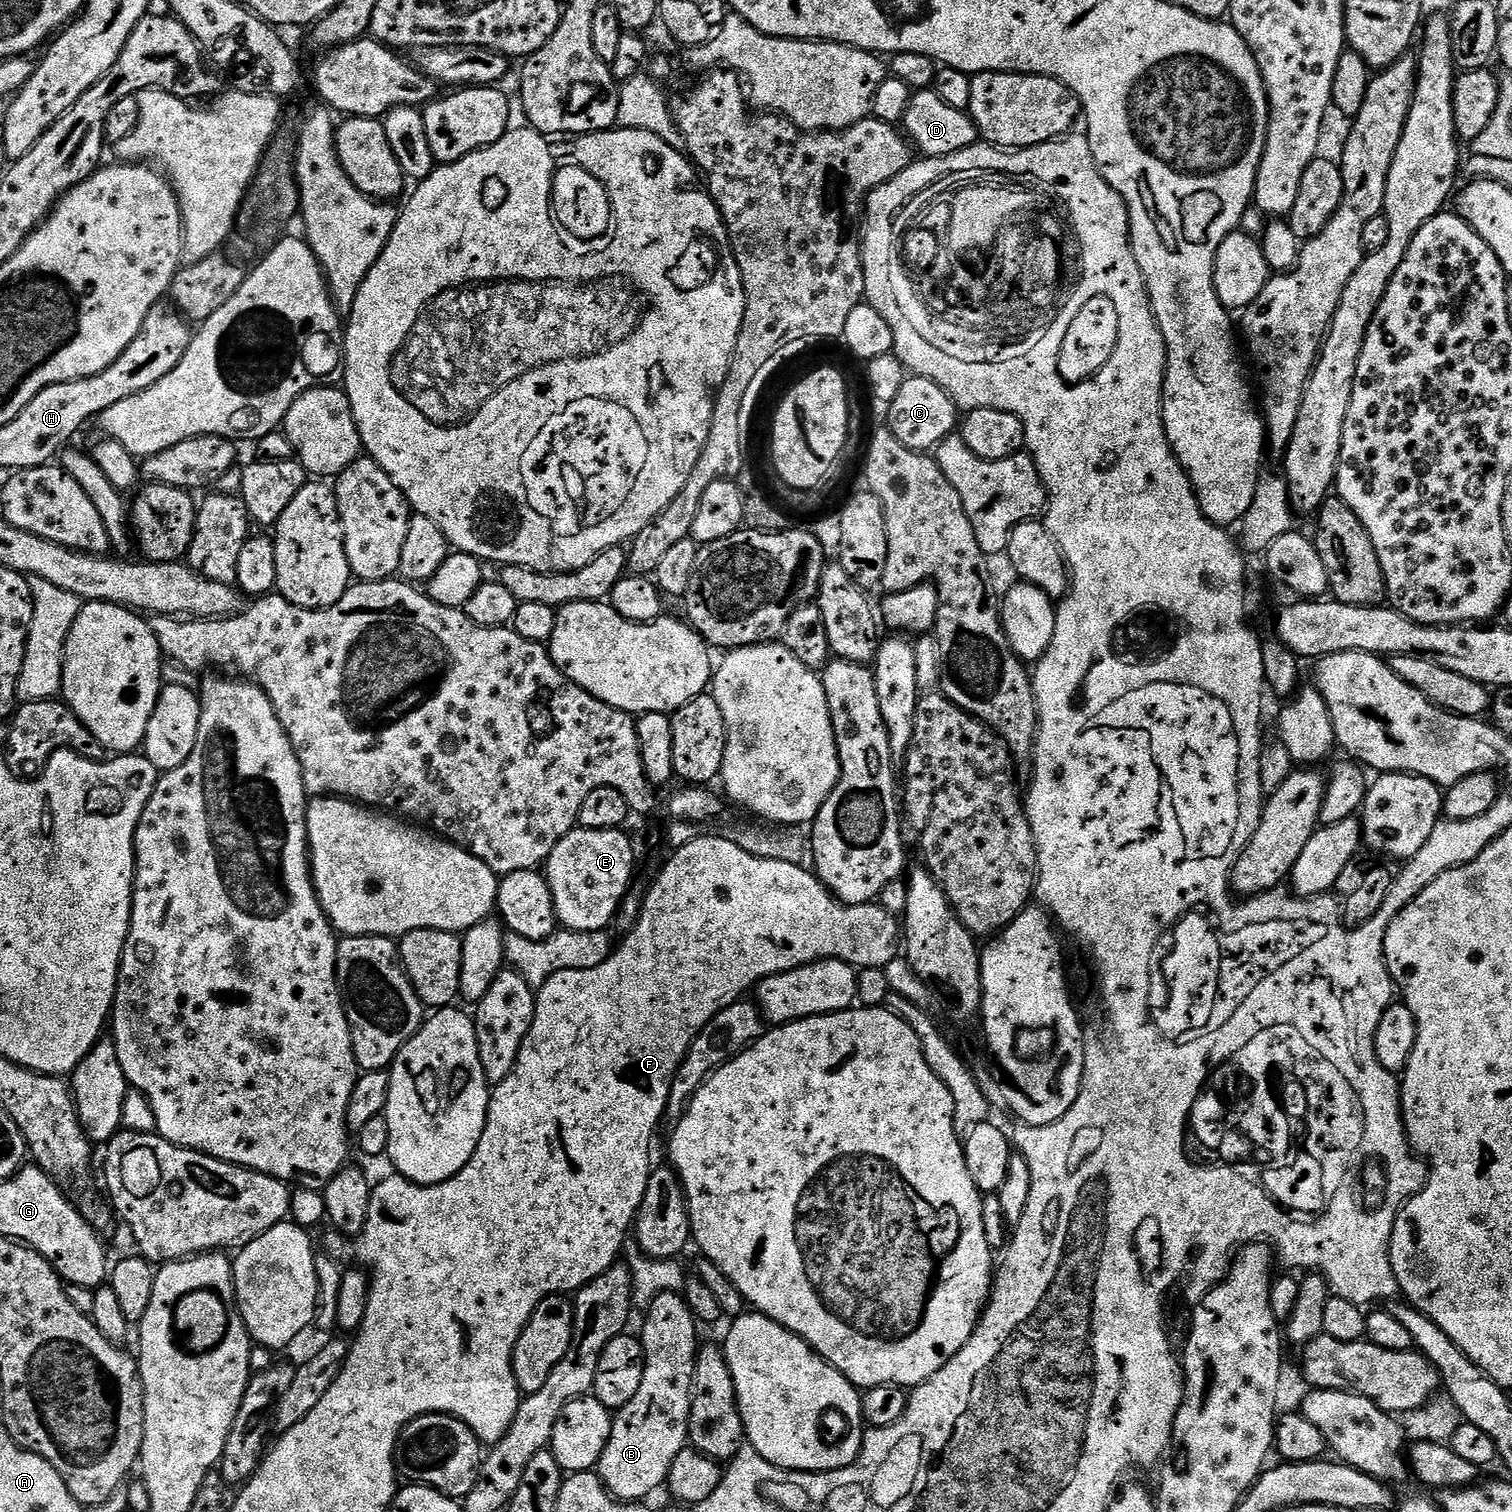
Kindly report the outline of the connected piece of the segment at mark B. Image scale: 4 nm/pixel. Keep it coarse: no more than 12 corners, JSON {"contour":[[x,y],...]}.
{"contour":[[648,1305],[642,1383],[615,1413],[598,1475],[647,1501],[688,1444],[698,1321]]}

